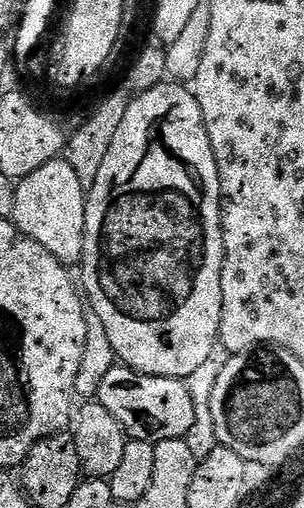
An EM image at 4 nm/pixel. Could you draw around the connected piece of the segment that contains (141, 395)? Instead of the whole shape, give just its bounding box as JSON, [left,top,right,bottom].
[96,364,195,441]

